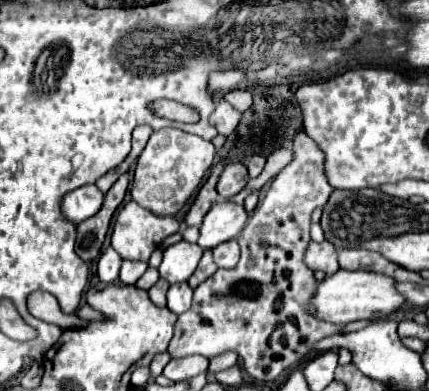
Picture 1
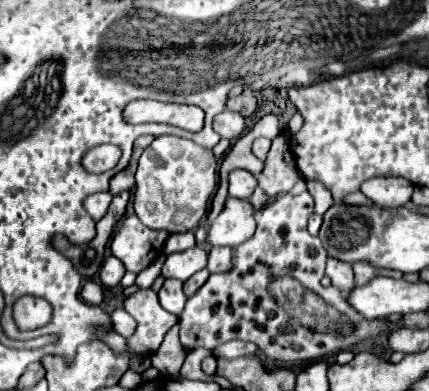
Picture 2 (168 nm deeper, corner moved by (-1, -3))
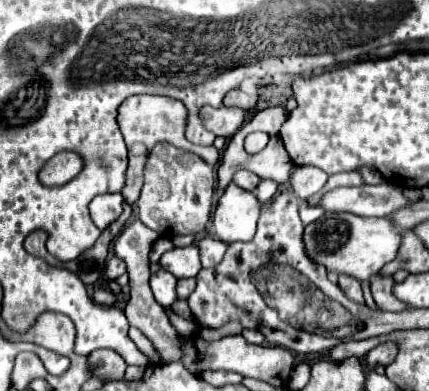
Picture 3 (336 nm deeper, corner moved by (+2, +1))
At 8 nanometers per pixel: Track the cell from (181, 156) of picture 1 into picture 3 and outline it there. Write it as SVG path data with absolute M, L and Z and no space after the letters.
M157 143L149 151L143 171L143 189L137 201L139 219L163 237L201 233L211 215L215 171L199 155L171 143Z

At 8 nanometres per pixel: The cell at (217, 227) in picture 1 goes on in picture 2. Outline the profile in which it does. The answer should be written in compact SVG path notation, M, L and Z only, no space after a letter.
M228 197L224 209L208 229L208 241L214 247L226 245L234 249L240 243L248 241L254 235L254 231L256 231L256 219L250 201Z

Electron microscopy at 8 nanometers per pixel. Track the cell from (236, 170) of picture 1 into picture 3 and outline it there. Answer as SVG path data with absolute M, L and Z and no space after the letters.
M241 169L241 171L237 171L237 173L233 175L233 183L239 185L241 189L245 189L245 191L253 191L253 189L257 187L257 183L259 183L259 177L253 175L251 171Z

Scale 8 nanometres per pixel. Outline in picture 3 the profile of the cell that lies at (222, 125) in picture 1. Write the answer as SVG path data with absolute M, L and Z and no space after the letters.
M203 107L201 109L201 119L203 125L215 133L215 135L223 135L223 137L233 137L237 129L241 129L243 121L245 121L245 111L237 109L237 107Z

